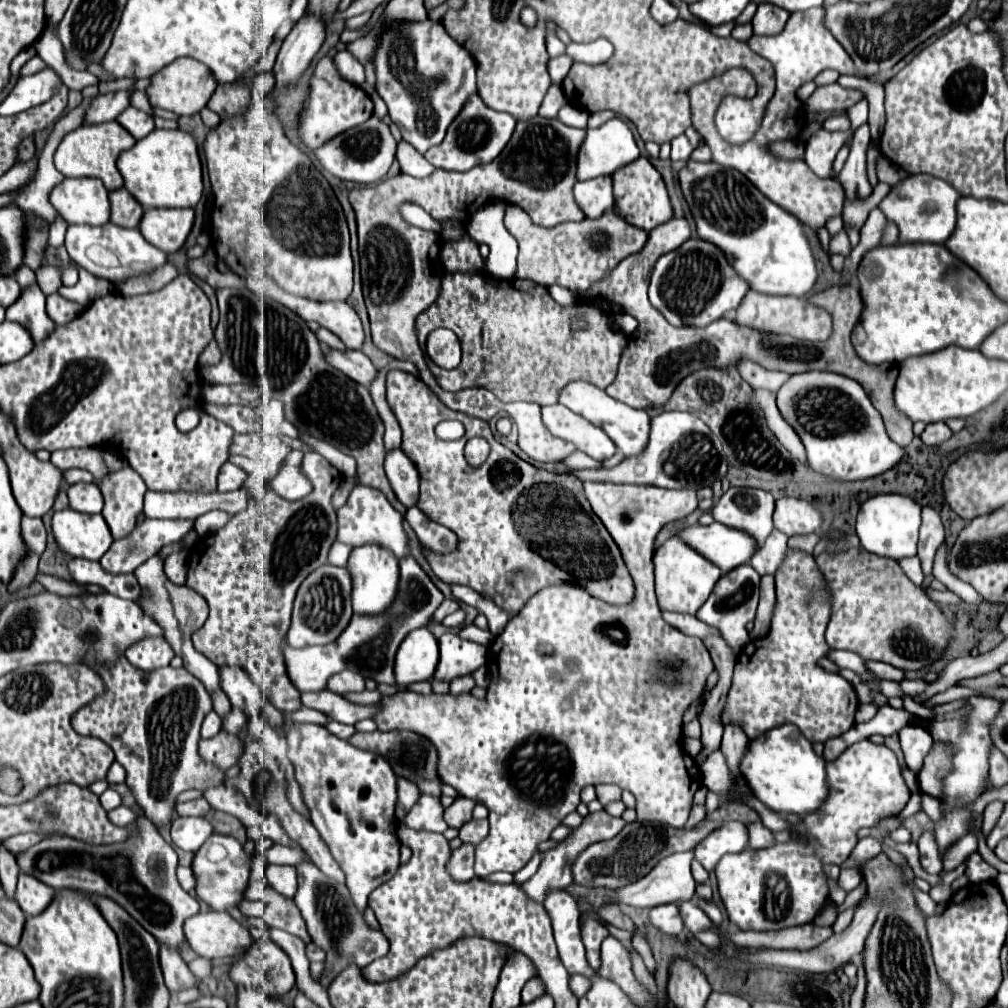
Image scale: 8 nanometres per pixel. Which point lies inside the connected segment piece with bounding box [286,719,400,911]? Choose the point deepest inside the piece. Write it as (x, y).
(350, 793)

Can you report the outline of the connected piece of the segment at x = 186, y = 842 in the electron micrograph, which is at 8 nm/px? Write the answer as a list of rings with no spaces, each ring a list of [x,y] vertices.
[[[178,817],[172,821],[172,843],[182,851],[196,851],[212,835],[212,825],[204,817]]]

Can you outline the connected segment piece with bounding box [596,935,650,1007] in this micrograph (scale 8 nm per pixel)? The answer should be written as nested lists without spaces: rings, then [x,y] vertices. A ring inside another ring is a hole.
[[[610,935],[602,943],[602,967],[596,973],[600,977],[606,977],[606,979],[612,979],[614,983],[618,983],[622,987],[622,991],[630,997],[632,1003],[636,1003],[640,1007],[644,1003],[648,1003],[650,995],[648,995],[646,987],[636,981],[636,977],[632,973],[632,965],[630,965],[630,955],[626,953],[624,945]]]

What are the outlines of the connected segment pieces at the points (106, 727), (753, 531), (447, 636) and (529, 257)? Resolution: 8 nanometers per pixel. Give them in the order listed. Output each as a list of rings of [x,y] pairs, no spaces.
[[[125,655],[118,657],[110,669],[100,667],[96,663],[90,663],[88,667],[102,677],[104,693],[74,713],[72,727],[76,733],[98,737],[112,747],[116,761],[126,769],[126,785],[132,791],[136,803],[142,807],[144,815],[154,823],[154,827],[162,829],[172,821],[176,799],[182,791],[186,789],[206,791],[224,781],[224,771],[204,761],[198,753],[200,725],[206,713],[212,711],[210,693],[206,693],[202,681],[194,679],[184,667],[174,669],[168,665],[154,671],[142,671],[136,669]]]
[[[730,487],[712,507],[710,513],[714,521],[754,537],[756,551],[764,545],[766,537],[774,529],[772,527],[774,497],[762,489]]]
[[[444,633],[438,639],[438,645],[440,645],[440,661],[434,679],[452,681],[456,677],[474,673],[478,667],[486,663],[488,649],[478,643],[470,643],[458,637],[456,633]]]
[[[508,205],[504,225],[516,237],[520,247],[516,279],[530,279],[544,287],[562,285],[578,291],[588,289],[594,281],[600,281],[610,273],[622,259],[638,253],[648,239],[646,231],[628,225],[616,211],[606,211],[598,219],[582,219],[578,223],[562,223],[552,229],[542,229],[532,223],[526,211],[516,205]]]

